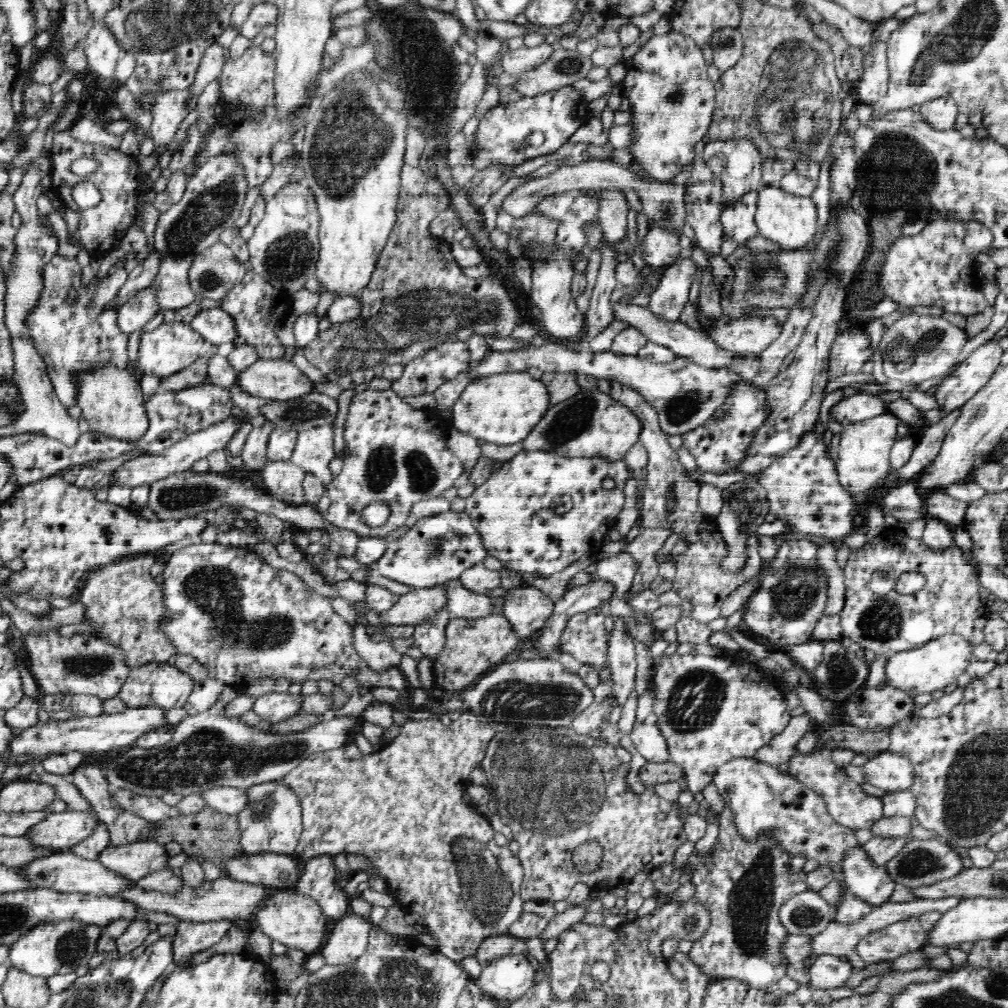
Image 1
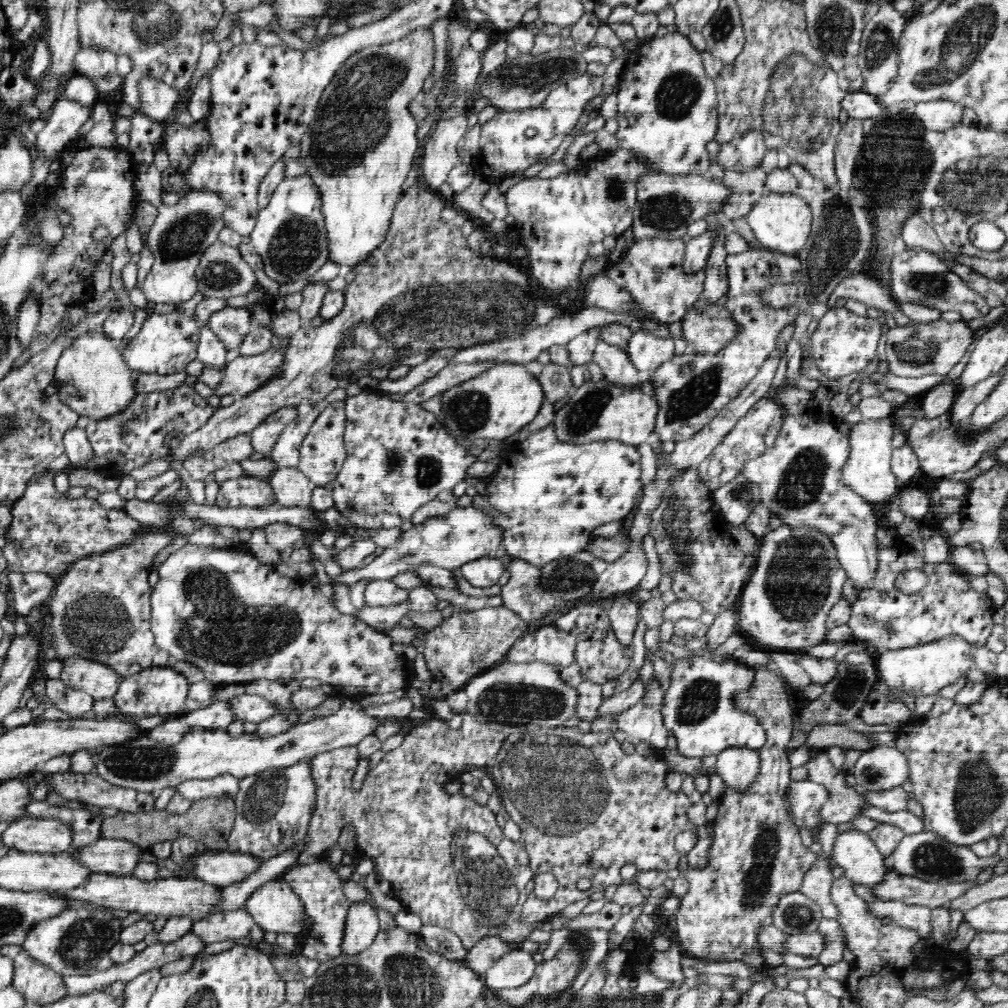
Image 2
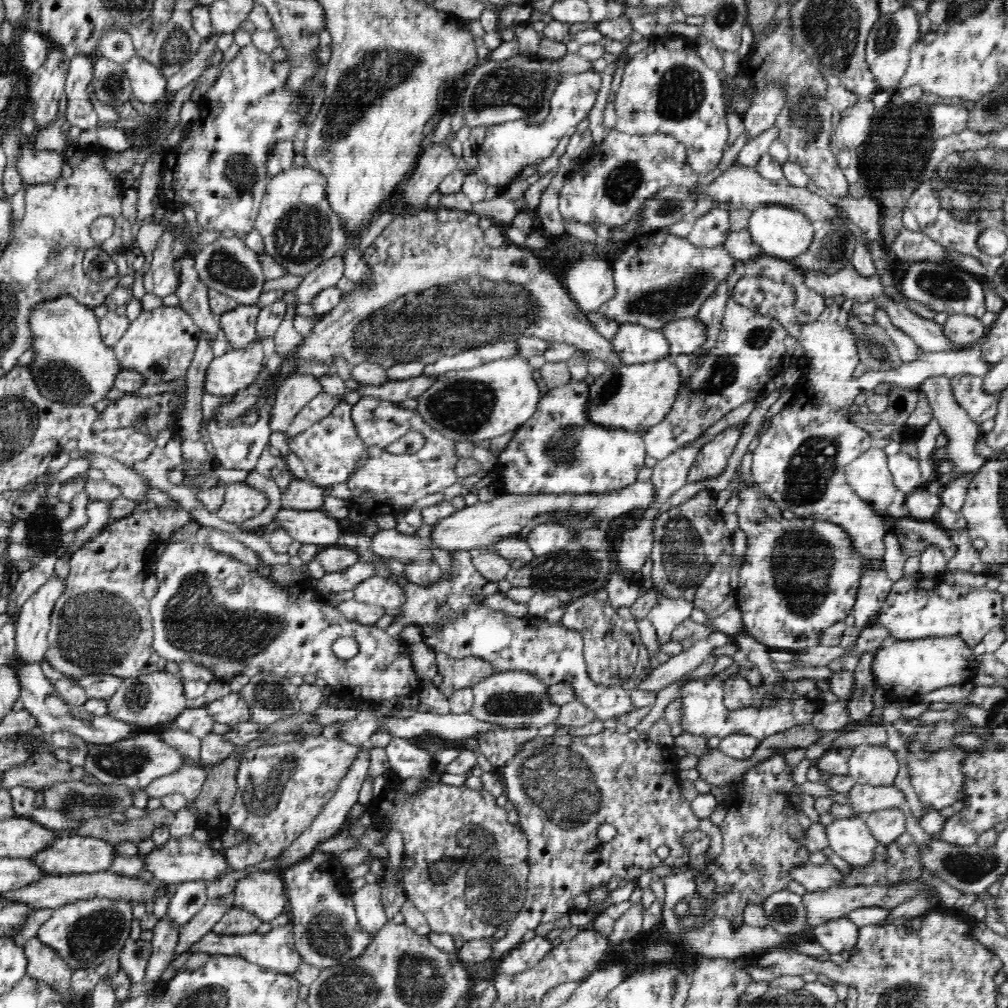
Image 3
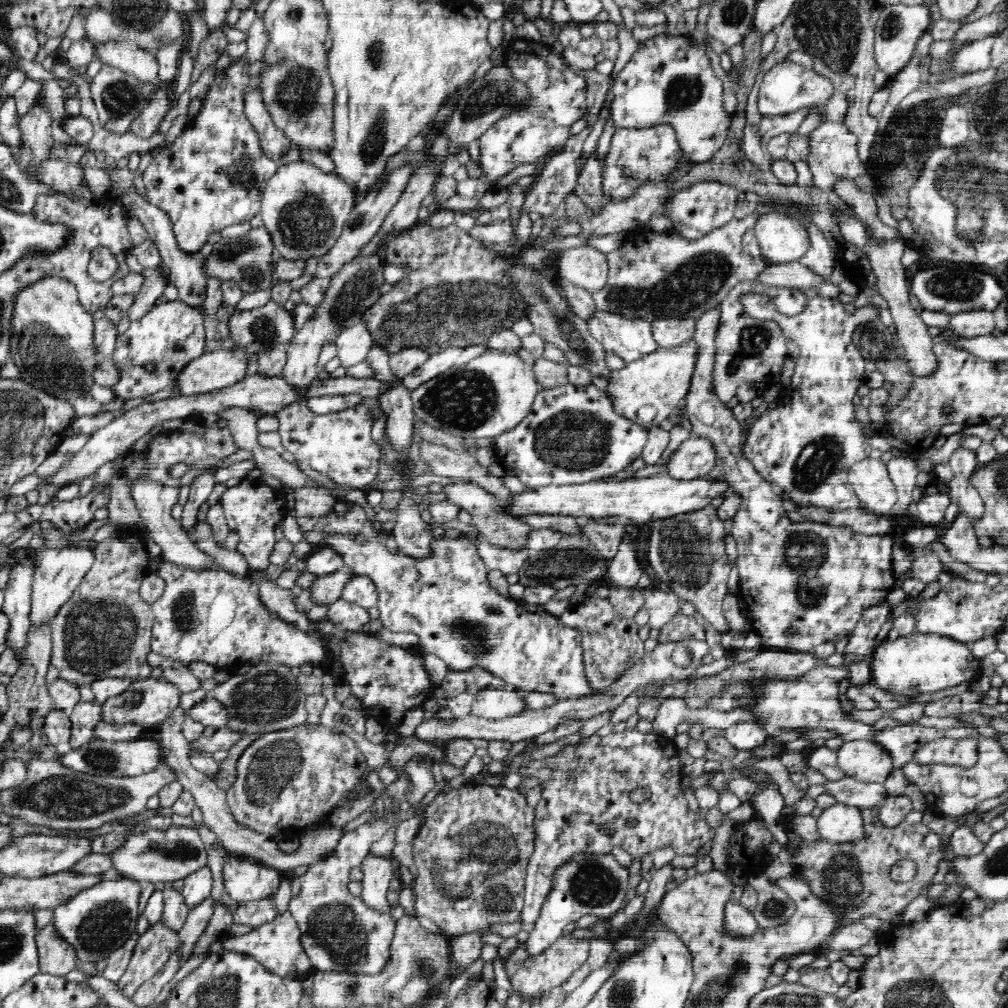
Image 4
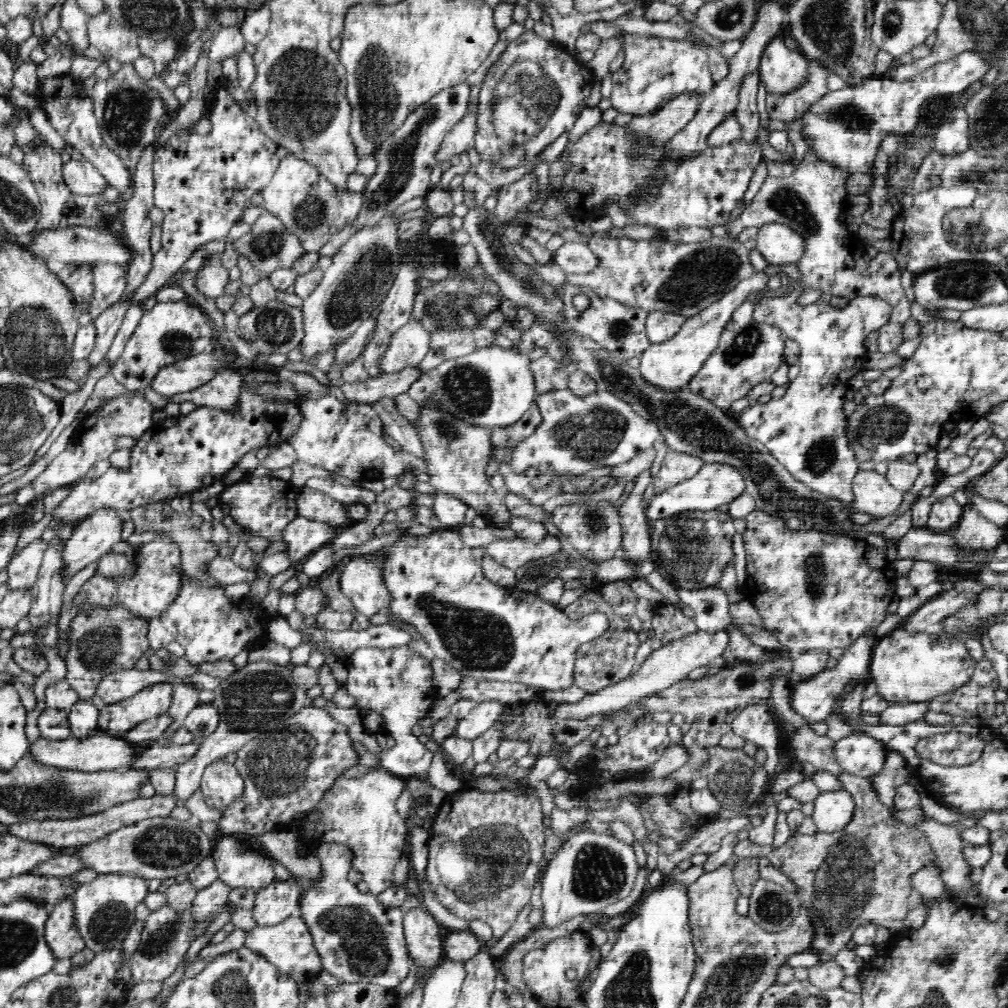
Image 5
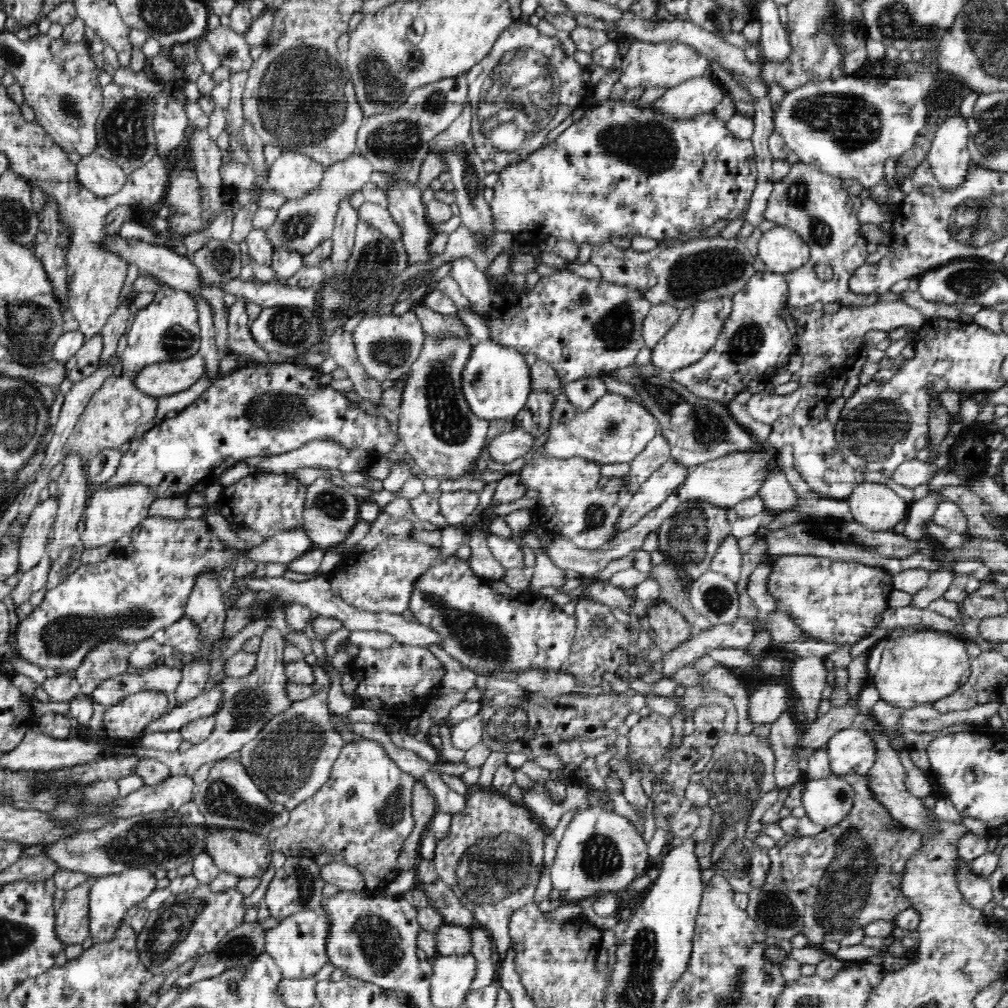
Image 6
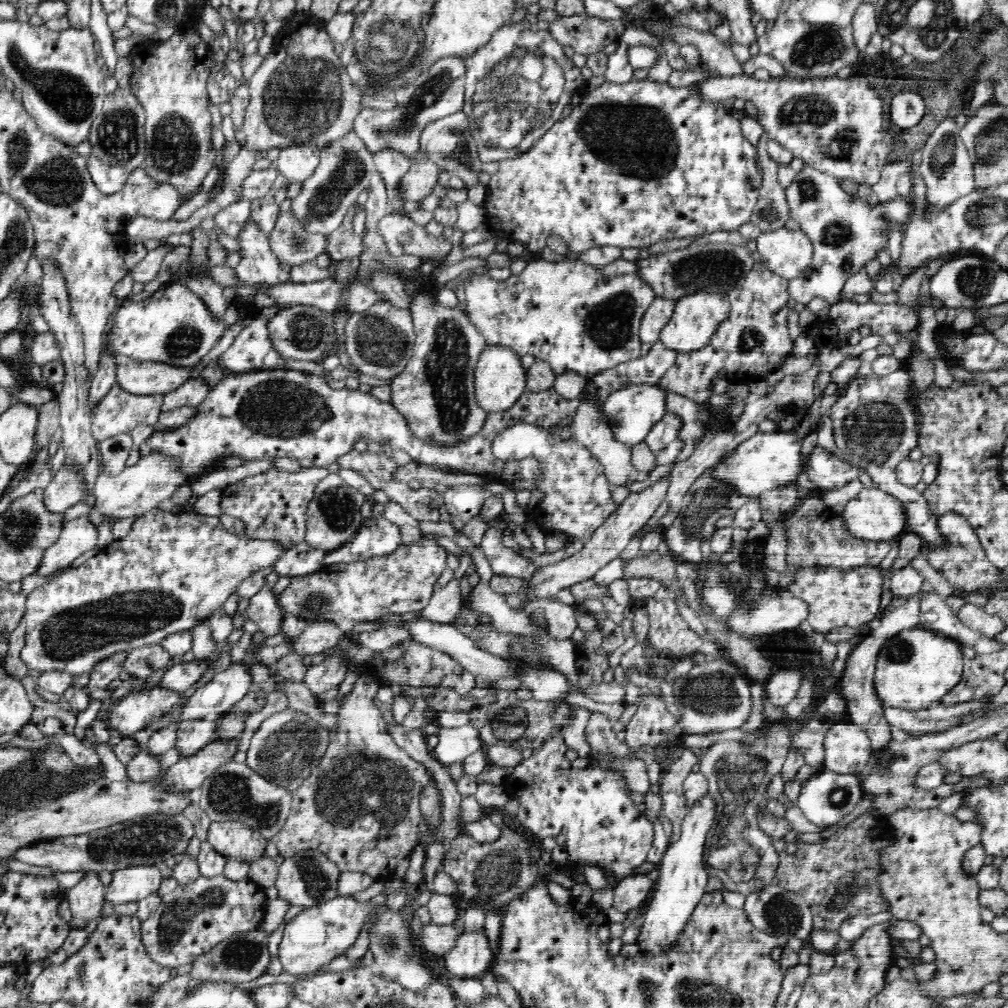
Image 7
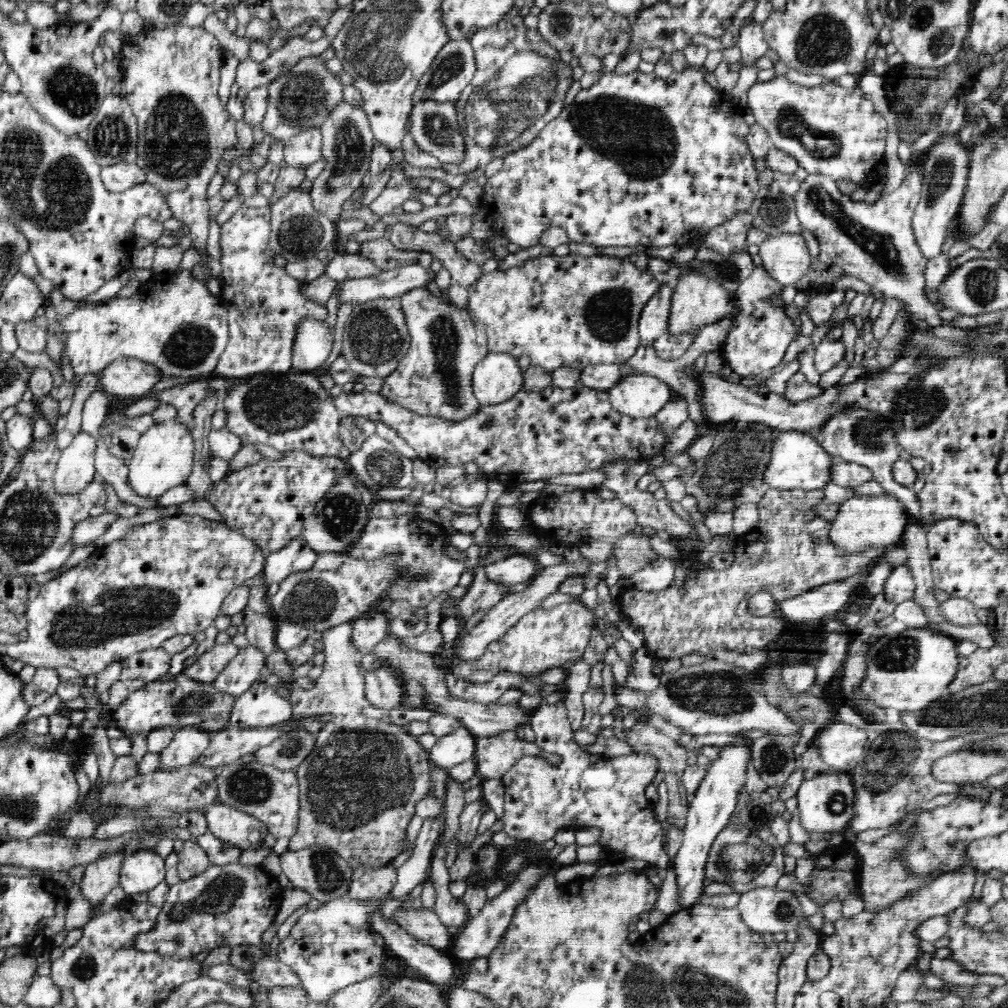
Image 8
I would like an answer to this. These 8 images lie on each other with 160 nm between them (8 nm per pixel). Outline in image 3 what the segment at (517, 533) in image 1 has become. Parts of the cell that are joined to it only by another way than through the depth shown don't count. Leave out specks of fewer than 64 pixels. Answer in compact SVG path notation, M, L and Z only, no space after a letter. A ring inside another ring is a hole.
M570 381L550 389L540 400L537 410L515 431L507 447L497 455L500 472L499 486L505 494L584 494L612 492L634 484L638 472L644 468L647 452L643 437L626 428L608 428L587 419L591 403L590 386L584 381ZM552 521L544 523L529 531L528 547L535 557L560 551L577 541L577 538L570 534L572 530L570 526L566 528L564 525L552 523Z

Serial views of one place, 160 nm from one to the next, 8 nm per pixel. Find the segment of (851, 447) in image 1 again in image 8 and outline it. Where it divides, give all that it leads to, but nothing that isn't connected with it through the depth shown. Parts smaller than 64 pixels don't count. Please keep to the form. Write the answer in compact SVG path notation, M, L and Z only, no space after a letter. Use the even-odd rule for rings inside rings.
M886 492L879 496L856 494L840 505L836 517L831 521L829 539L841 551L849 553L884 552L900 544L908 522L910 518L906 507L896 497Z

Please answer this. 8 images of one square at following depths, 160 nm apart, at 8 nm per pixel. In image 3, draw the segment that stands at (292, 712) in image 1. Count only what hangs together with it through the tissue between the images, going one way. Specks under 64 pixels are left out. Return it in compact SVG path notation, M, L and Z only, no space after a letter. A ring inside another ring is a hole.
M229 693L226 696L204 705L206 711L214 717L214 722L235 725L250 721L250 707L238 693Z

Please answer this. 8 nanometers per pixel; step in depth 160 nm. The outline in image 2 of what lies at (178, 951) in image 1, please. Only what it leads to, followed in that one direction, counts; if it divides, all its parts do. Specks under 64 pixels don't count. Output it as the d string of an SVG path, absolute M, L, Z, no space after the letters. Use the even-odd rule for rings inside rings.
M244 908L222 911L208 916L207 919L195 920L191 932L199 936L206 945L229 938L248 937L250 940L263 938L263 929L252 920L252 916Z

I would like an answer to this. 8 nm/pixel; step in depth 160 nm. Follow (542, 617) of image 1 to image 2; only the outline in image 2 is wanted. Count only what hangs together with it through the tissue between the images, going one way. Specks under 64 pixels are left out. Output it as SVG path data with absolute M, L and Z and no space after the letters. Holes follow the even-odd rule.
M512 557L506 570L510 572L510 578L501 588L501 604L516 612L528 625L560 605L540 586L540 569L536 566Z

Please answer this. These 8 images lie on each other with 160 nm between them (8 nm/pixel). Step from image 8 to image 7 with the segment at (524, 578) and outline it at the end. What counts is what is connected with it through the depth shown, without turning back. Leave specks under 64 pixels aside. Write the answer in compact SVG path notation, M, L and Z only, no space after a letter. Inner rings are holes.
M491 526L484 533L481 547L494 575L513 576L525 581L534 576L536 569L528 558L520 555L516 550L511 550L502 545L502 529Z

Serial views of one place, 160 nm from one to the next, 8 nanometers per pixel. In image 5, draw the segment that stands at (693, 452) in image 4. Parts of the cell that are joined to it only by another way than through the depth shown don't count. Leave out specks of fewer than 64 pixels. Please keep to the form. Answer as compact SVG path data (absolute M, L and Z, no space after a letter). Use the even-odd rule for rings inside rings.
M668 450L654 477L655 493L692 478L702 466L704 466L702 459L694 455Z

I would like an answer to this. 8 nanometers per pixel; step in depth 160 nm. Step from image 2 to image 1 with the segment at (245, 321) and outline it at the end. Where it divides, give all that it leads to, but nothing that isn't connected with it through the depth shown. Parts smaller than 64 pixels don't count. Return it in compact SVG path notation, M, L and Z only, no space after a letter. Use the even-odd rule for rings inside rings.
M219 307L212 310L202 309L202 312L194 316L189 326L198 332L204 341L211 342L212 345L218 346L236 340L234 318Z

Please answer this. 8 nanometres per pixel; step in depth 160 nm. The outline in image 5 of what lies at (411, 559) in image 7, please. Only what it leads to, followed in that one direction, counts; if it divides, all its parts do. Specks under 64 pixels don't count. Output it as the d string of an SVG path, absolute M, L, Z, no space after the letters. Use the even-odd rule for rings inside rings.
M391 547L382 548L370 554L348 558L340 570L339 583L344 596L352 601L360 614L370 618L382 608L388 608L391 591L387 588L383 568L386 567L386 552Z

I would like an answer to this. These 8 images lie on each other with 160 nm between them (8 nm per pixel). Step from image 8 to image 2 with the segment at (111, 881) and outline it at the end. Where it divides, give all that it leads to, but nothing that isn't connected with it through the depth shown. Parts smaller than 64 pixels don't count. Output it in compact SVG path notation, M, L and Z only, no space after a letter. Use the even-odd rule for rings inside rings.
M23 950L13 960L13 967L13 981L11 984L14 988L18 988L20 992L23 992L23 995L30 1002L47 1005L69 994L66 990L62 974L58 974L49 966L34 960L32 956L26 954Z

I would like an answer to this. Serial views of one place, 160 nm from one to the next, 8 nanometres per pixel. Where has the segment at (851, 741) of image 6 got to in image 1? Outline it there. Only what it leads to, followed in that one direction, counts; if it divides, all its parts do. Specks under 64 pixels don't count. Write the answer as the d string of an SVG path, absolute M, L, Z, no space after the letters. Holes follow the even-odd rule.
M898 752L878 753L862 767L866 782L886 793L909 791L914 783L910 760Z

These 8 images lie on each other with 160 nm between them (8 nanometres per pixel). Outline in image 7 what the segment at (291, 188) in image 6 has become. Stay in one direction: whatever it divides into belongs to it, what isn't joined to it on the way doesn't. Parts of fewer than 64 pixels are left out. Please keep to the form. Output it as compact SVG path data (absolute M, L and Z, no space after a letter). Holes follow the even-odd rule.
M290 146L281 149L275 163L288 184L304 182L312 176L320 162L320 149L317 146Z

